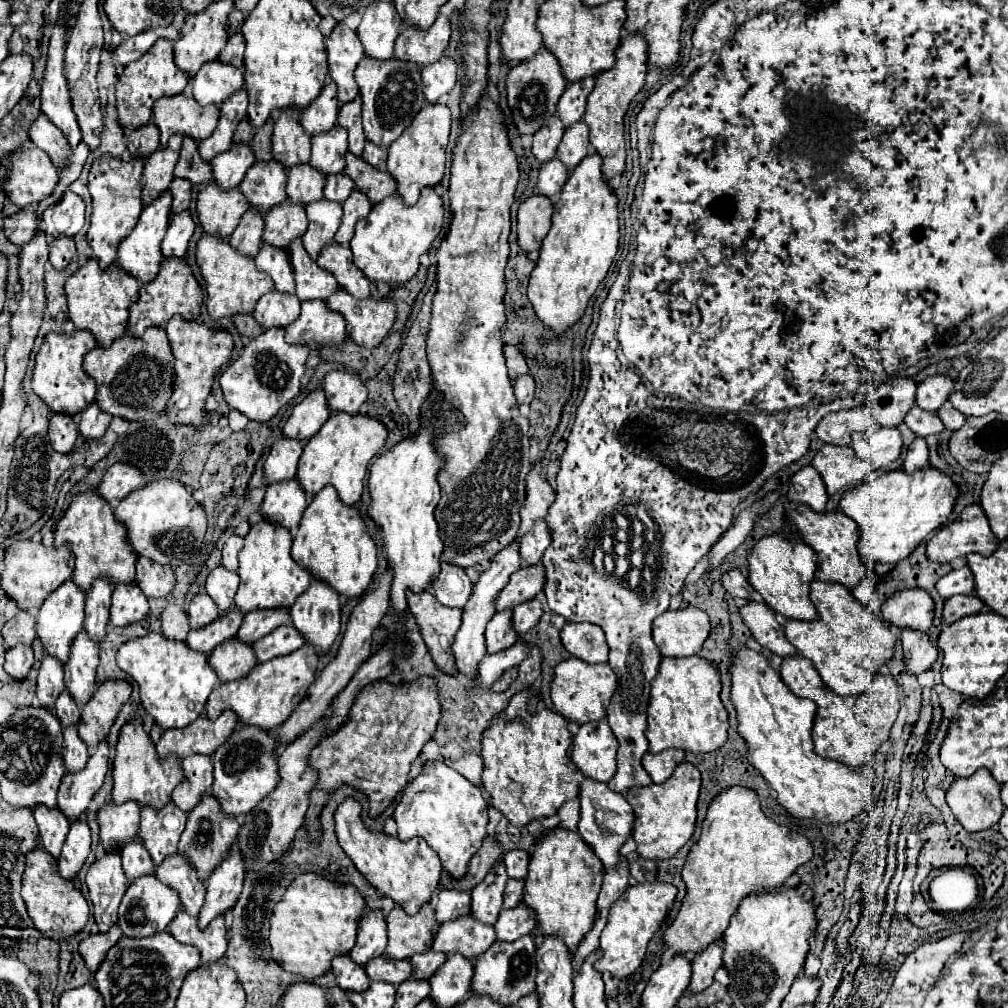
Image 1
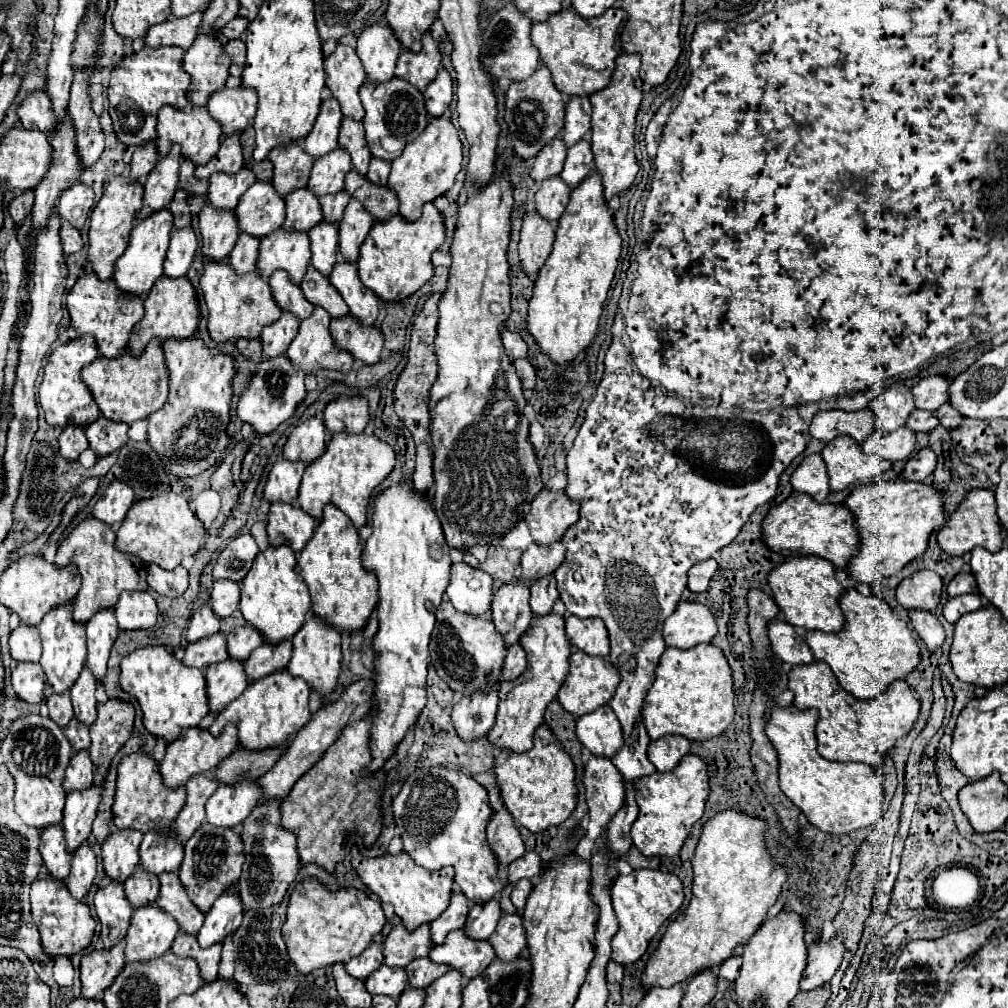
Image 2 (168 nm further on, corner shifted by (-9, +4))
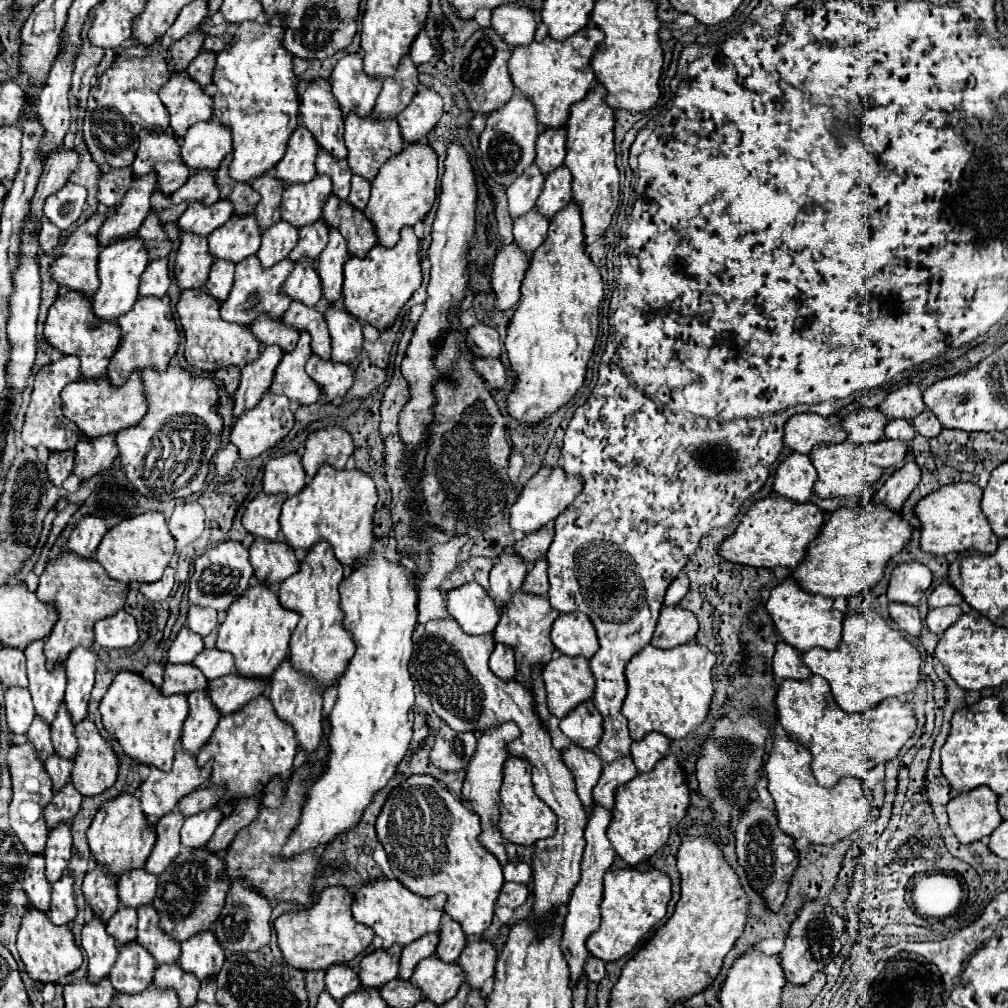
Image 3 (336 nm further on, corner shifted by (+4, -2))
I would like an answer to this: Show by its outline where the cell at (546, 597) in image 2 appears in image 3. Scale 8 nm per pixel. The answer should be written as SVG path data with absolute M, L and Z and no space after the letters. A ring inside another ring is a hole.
M546 559L536 561L536 565L528 571L528 575L526 575L524 583L522 583L522 591L524 591L524 593L534 593L534 595L546 597L546 593L548 593L548 577L546 577L546 569L548 569Z

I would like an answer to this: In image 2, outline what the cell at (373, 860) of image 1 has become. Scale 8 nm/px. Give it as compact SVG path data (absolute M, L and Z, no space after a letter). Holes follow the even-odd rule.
M353 847L351 857L361 881L381 899L381 903L393 905L395 915L403 921L407 931L413 931L423 923L435 921L449 905L449 897L453 891L453 867L443 867L441 871L427 871L415 865L415 861L403 853L399 853L397 857L383 855L377 859L363 859L357 847Z

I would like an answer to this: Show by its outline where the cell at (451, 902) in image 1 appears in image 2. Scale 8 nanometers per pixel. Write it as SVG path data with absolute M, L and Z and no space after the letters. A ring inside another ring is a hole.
M453 893L449 907L443 911L443 915L437 921L431 923L433 945L441 945L453 929L461 929L465 925L467 913L469 913L469 901L465 899L465 895Z

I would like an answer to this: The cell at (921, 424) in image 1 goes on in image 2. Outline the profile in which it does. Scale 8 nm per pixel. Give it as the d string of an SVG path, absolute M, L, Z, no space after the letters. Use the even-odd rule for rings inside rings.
M915 409L915 411L909 415L909 419L907 419L905 425L907 425L913 433L921 433L921 431L923 431L923 433L929 433L937 423L939 423L939 421L935 419L933 413Z

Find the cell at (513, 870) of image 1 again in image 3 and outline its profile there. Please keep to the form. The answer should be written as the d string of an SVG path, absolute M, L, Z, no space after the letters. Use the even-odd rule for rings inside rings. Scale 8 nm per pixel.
M522 861L508 863L508 865L504 865L504 879L526 885L532 879L532 869L526 863L522 863Z

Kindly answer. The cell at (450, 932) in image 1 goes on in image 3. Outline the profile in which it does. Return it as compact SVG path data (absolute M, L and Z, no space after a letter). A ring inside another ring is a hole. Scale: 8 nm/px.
M432 955L416 965L410 981L420 987L430 1001L442 1005L452 999L458 987L464 983L464 969L456 963L446 963Z

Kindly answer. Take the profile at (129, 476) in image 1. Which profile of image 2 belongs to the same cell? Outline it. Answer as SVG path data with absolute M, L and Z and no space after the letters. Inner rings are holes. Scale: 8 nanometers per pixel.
M115 481L105 489L103 497L95 503L93 517L101 519L107 525L119 525L125 519L131 505L133 505L133 489L127 483Z

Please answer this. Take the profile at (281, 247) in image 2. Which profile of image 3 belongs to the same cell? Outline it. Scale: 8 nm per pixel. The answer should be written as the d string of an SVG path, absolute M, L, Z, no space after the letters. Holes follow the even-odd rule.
M256 255L246 257L244 261L240 261L236 265L236 275L234 275L234 287L228 295L228 299L222 303L220 307L220 315L224 321L230 323L240 323L240 325L252 325L252 321L260 315L260 313L270 313L274 319L282 317L284 311L290 305L290 297L282 291L284 281L288 279L288 273L294 269L292 259L284 259L278 261L272 267L262 267L262 263L258 261Z

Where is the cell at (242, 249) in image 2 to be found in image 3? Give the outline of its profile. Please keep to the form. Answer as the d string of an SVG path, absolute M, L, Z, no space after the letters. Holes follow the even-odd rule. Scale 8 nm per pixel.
M216 259L212 263L212 271L210 277L206 281L206 289L208 293L212 293L212 297L218 297L220 301L224 301L232 289L234 283L234 263L232 261L224 261L224 259Z

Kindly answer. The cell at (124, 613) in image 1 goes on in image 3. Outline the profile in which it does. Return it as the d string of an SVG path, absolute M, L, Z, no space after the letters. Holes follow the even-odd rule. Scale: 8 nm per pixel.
M124 609L100 619L96 625L96 643L102 647L118 649L118 647L132 647L138 641L138 625L136 619L126 613Z

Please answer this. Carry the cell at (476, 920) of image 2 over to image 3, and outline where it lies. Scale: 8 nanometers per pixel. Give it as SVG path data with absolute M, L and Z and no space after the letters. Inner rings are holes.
M448 921L446 925L442 925L440 929L440 943L436 949L436 955L442 961L456 961L462 953L462 949L466 947L468 939L466 933L462 931L462 925L458 921Z

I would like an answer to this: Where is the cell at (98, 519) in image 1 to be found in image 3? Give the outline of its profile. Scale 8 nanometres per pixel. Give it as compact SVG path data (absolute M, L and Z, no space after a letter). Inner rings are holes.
M62 551L56 559L46 563L44 573L40 575L40 585L36 597L58 607L58 623L54 625L50 637L46 639L44 653L48 657L48 667L56 661L64 661L72 649L78 645L94 645L94 623L110 613L124 609L128 595L128 585L116 581L104 573L104 567L92 557L80 557L76 553Z

